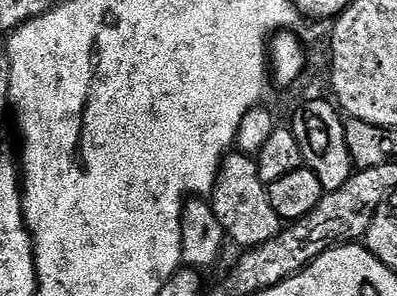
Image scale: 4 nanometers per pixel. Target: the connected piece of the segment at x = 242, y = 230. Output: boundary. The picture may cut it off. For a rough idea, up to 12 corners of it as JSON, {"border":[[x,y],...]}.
{"border":[[228,152],[209,195],[239,248],[277,236],[254,157]]}

